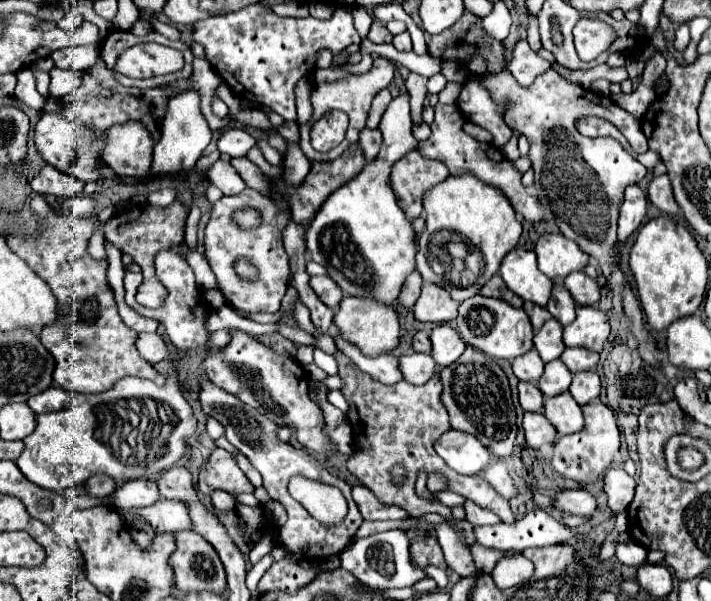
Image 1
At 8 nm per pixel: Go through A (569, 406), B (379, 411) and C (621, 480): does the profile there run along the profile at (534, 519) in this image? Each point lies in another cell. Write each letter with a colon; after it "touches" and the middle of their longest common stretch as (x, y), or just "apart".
A: apart
B: touches (507, 523)
C: apart

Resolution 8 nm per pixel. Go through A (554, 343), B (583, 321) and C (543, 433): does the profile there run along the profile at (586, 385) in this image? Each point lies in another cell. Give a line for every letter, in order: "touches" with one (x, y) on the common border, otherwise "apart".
A: apart
B: apart
C: apart

